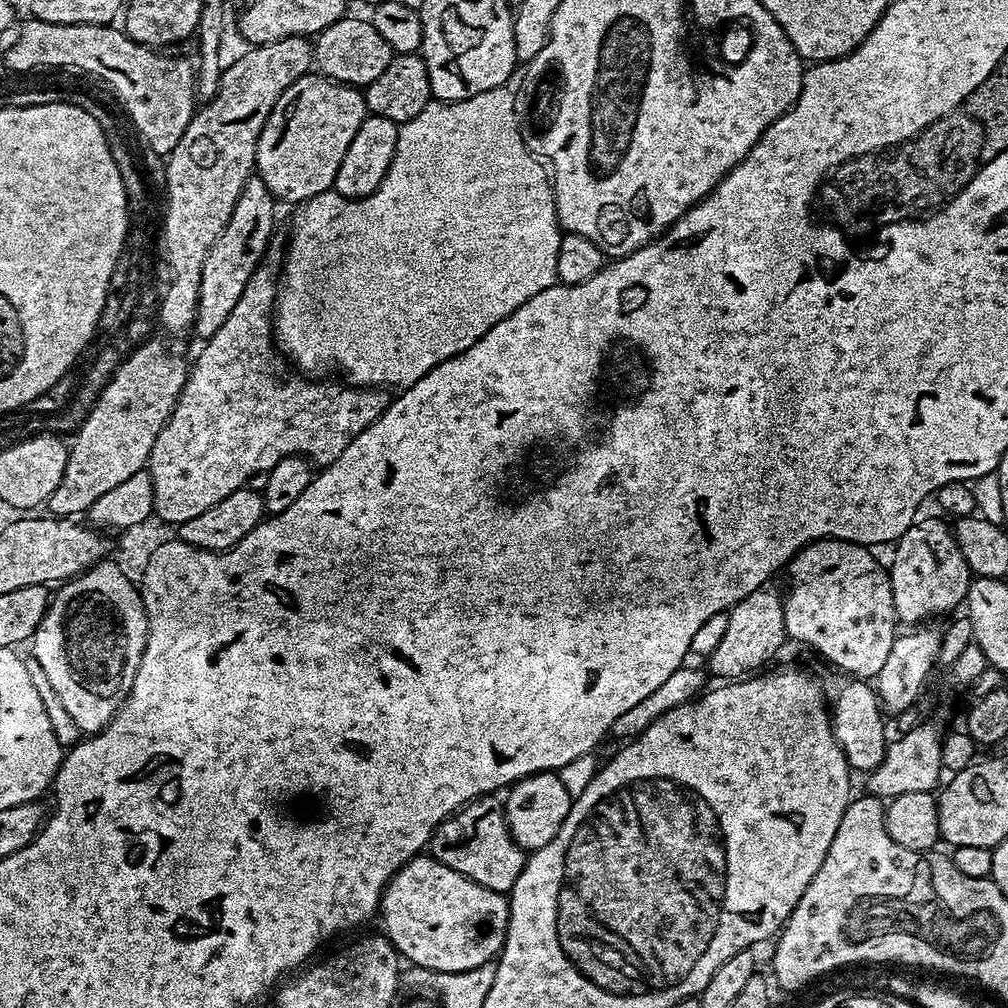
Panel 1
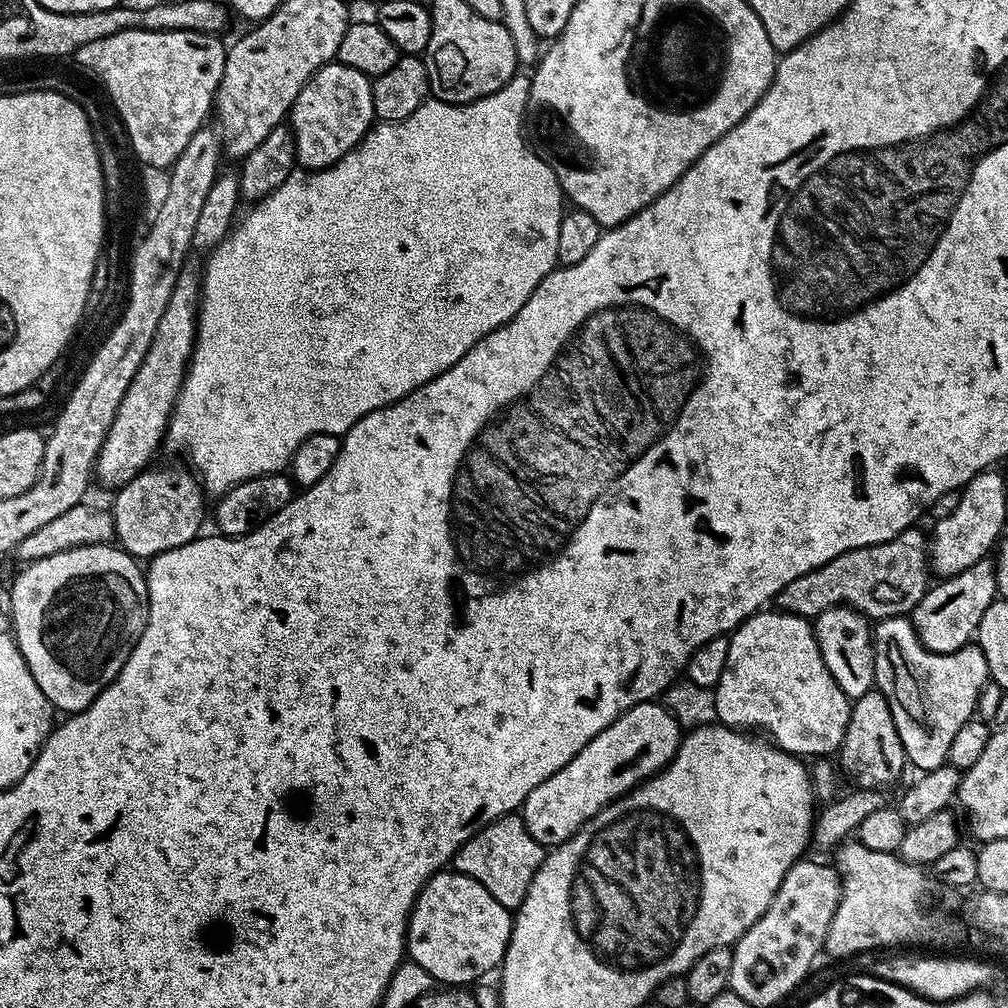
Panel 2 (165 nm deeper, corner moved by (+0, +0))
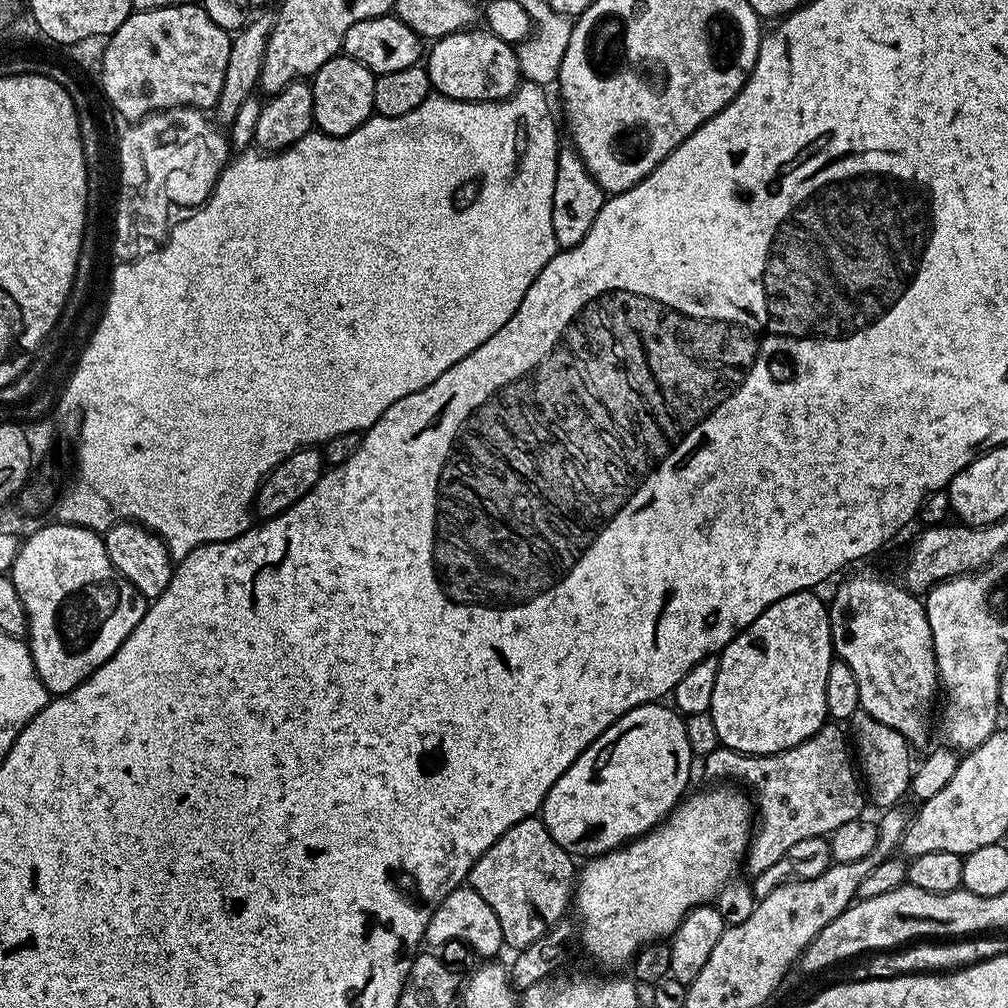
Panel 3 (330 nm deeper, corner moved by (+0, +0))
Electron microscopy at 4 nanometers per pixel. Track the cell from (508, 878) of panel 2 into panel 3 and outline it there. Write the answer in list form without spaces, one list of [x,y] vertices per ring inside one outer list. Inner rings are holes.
[[[529,818],[510,826],[506,834],[490,846],[474,862],[474,866],[468,871],[467,883],[482,898],[486,898],[490,910],[498,914],[498,922],[502,922],[502,938],[505,945],[512,950],[519,950],[530,946],[530,942],[538,942],[542,934],[546,934],[555,924],[561,923],[565,919],[564,911],[569,911],[574,900],[574,885],[578,879],[578,864],[573,853],[567,852],[546,830],[543,819]]]

